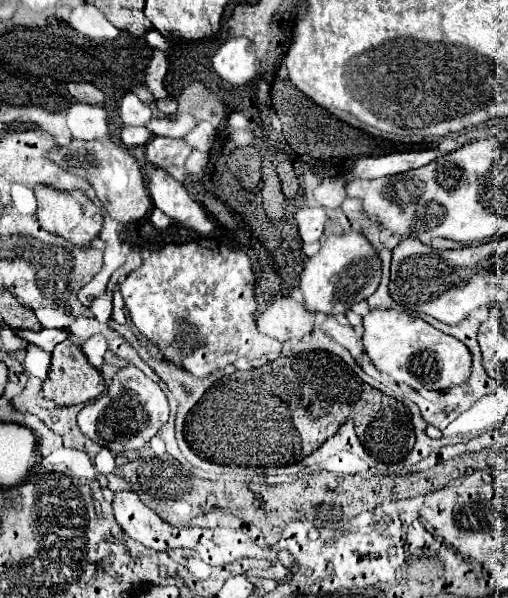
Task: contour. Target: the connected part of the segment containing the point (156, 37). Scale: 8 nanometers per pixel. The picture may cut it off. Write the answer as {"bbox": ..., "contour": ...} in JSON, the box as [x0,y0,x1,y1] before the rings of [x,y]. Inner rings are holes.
{"bbox":[146,31,170,51],"contour":[[[150,31],[150,33],[146,35],[146,41],[148,41],[148,45],[150,45],[152,49],[160,49],[160,51],[170,51],[170,45],[166,43],[164,35],[160,35],[158,31]]]}

